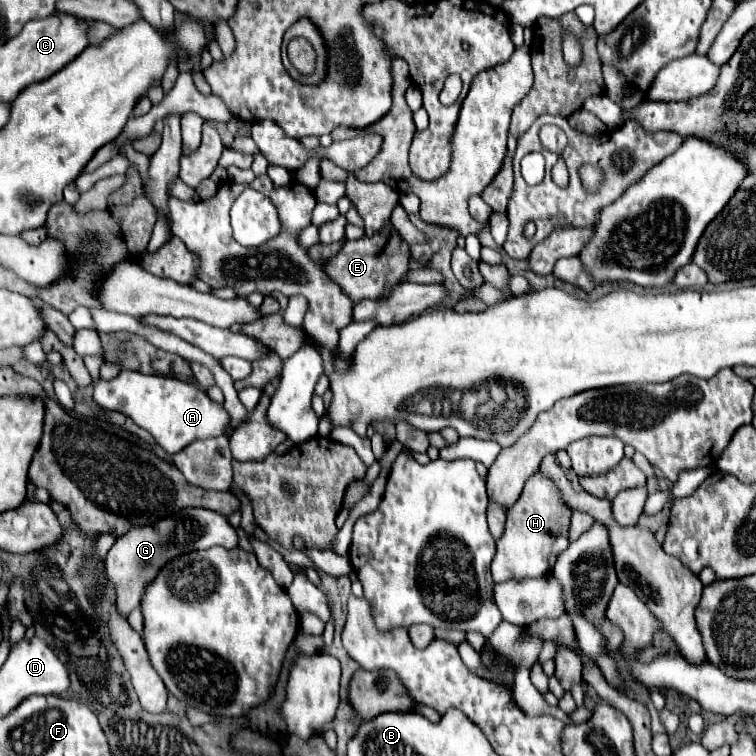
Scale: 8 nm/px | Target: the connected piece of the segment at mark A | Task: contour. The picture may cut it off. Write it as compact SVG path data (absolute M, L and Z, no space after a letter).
M122 370L112 380L98 378L94 382L94 400L106 410L116 410L130 416L140 428L148 430L156 444L170 456L178 454L194 440L224 436L234 430L232 418L222 404L210 400L198 384L170 376Z

